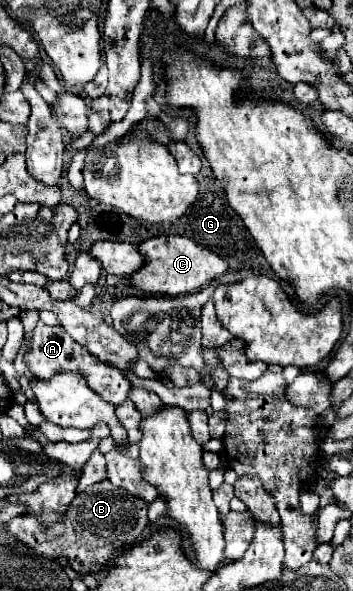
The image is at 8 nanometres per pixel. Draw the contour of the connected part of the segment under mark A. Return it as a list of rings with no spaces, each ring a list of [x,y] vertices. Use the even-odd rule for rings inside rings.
[[[38,321],[38,325],[32,331],[32,337],[28,341],[30,351],[26,353],[24,361],[28,365],[28,373],[34,379],[50,379],[60,371],[76,371],[80,373],[88,387],[98,393],[104,401],[112,403],[112,405],[120,405],[128,399],[128,389],[130,389],[130,381],[124,377],[124,373],[108,363],[102,363],[96,355],[92,355],[86,347],[82,347],[80,343],[76,343],[62,327],[48,327],[42,321]]]

